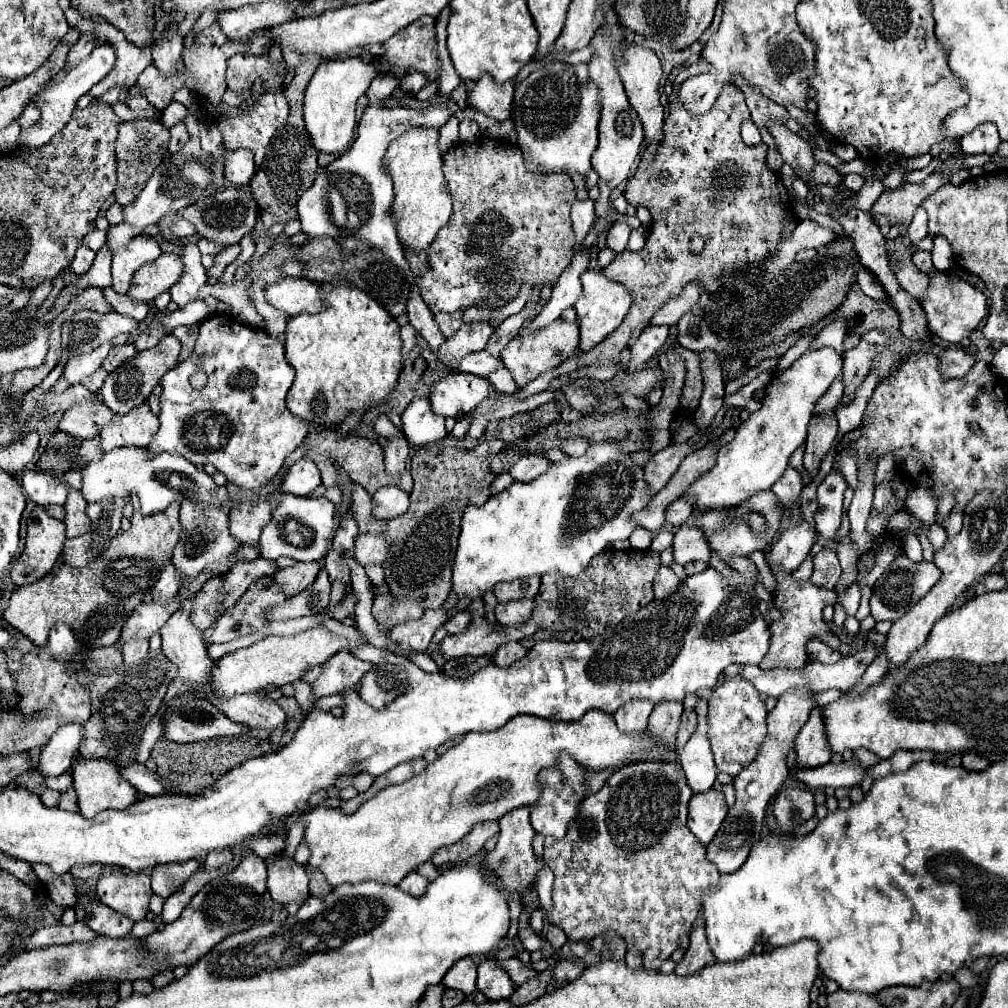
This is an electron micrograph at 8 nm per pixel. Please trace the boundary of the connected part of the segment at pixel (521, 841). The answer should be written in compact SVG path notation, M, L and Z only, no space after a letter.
M518 807L516 811L510 811L500 819L500 837L498 837L496 849L492 853L488 853L486 865L492 871L492 875L498 879L498 883L502 885L504 891L516 889L518 895L522 895L524 889L534 881L534 877L542 865L542 861L532 851L534 835L536 835L536 831L530 823L530 809L528 807Z

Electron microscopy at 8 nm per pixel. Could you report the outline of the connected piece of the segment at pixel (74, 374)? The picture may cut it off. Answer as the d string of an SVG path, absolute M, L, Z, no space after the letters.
M104 343L104 345L100 345L98 349L94 349L88 355L74 355L74 357L70 357L68 363L66 363L66 369L64 369L64 377L72 385L80 383L82 377L88 377L96 369L100 369L100 365L106 359L106 355L108 355L110 349L112 349L112 343Z

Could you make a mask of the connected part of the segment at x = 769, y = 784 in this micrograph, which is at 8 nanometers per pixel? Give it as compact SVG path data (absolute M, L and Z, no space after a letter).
M808 687L790 689L782 697L778 697L776 707L768 713L768 719L766 719L768 735L762 743L762 749L758 751L758 757L754 759L754 763L750 763L750 767L746 767L746 771L742 771L734 779L736 805L728 811L728 815L722 823L722 829L718 831L718 835L714 837L714 841L710 843L708 853L706 853L708 861L714 863L720 873L738 871L744 865L744 861L748 859L748 853L750 853L752 845L758 843L758 839L762 835L766 805L778 793L778 789L782 787L782 783L790 775L790 769L786 765L786 755L794 747L800 729L810 719L810 713L818 707L818 703L812 695L814 695L814 691L808 689Z

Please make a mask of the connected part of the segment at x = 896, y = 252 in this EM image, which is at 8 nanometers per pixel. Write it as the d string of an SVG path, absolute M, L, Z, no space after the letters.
M896 241L894 249L890 251L890 257L894 257L898 261L896 279L898 279L900 287L904 291L908 291L914 299L922 299L922 295L926 295L926 287L930 283L930 277L922 275L922 271L918 271L914 267L912 255L906 249L908 249L908 245L904 241Z

